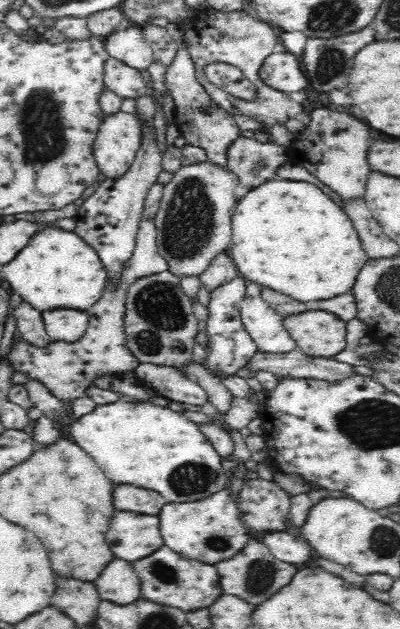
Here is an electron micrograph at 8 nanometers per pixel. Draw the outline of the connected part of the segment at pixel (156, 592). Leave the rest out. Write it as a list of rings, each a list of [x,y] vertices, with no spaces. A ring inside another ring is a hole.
[[[162,547],[154,555],[144,557],[142,561],[134,561],[132,567],[140,577],[142,597],[158,605],[168,605],[188,611],[188,609],[208,607],[220,595],[220,583],[216,581],[216,571],[212,565],[200,561],[188,561],[170,547]]]

